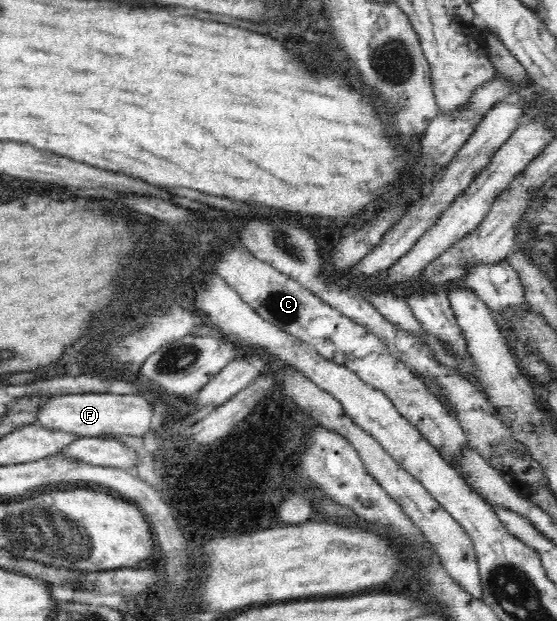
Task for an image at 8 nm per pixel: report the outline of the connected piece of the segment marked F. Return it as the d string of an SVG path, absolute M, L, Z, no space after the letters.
M137 392L130 394L86 393L58 394L41 402L37 410L37 424L48 430L61 430L80 437L144 436L152 431L153 404Z

